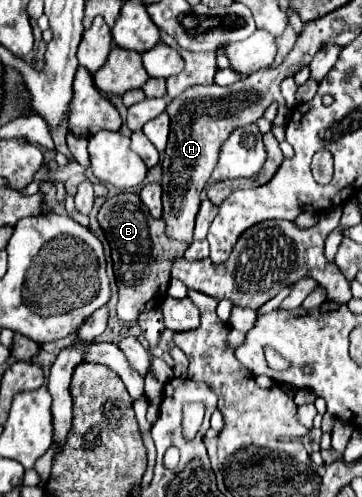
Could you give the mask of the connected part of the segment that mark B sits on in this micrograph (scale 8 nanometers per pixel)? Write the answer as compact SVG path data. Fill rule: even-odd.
M121 192L109 200L99 210L99 224L105 232L107 242L113 248L113 266L119 284L119 304L117 314L125 322L137 322L139 314L149 312L167 298L169 278L171 278L171 258L183 256L187 242L173 240L165 234L165 220L157 220L149 214L149 208L133 192Z

